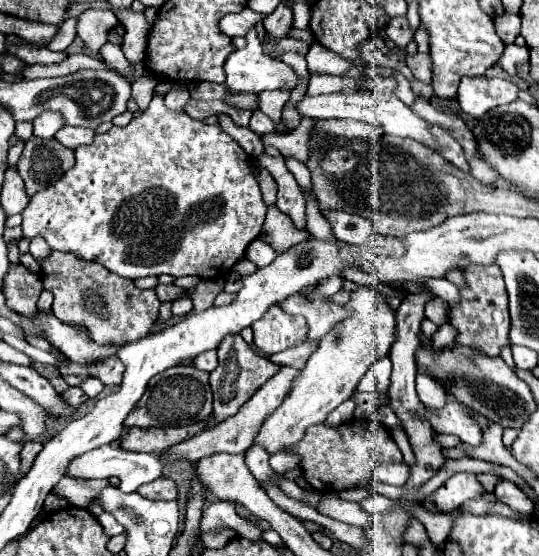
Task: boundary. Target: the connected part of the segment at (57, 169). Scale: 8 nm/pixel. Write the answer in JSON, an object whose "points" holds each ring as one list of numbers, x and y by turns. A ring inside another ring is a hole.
{"points":[[30,137,18,161,18,173,26,183,26,193,34,195,56,183,74,165,74,149,64,147,60,141,40,141]]}

